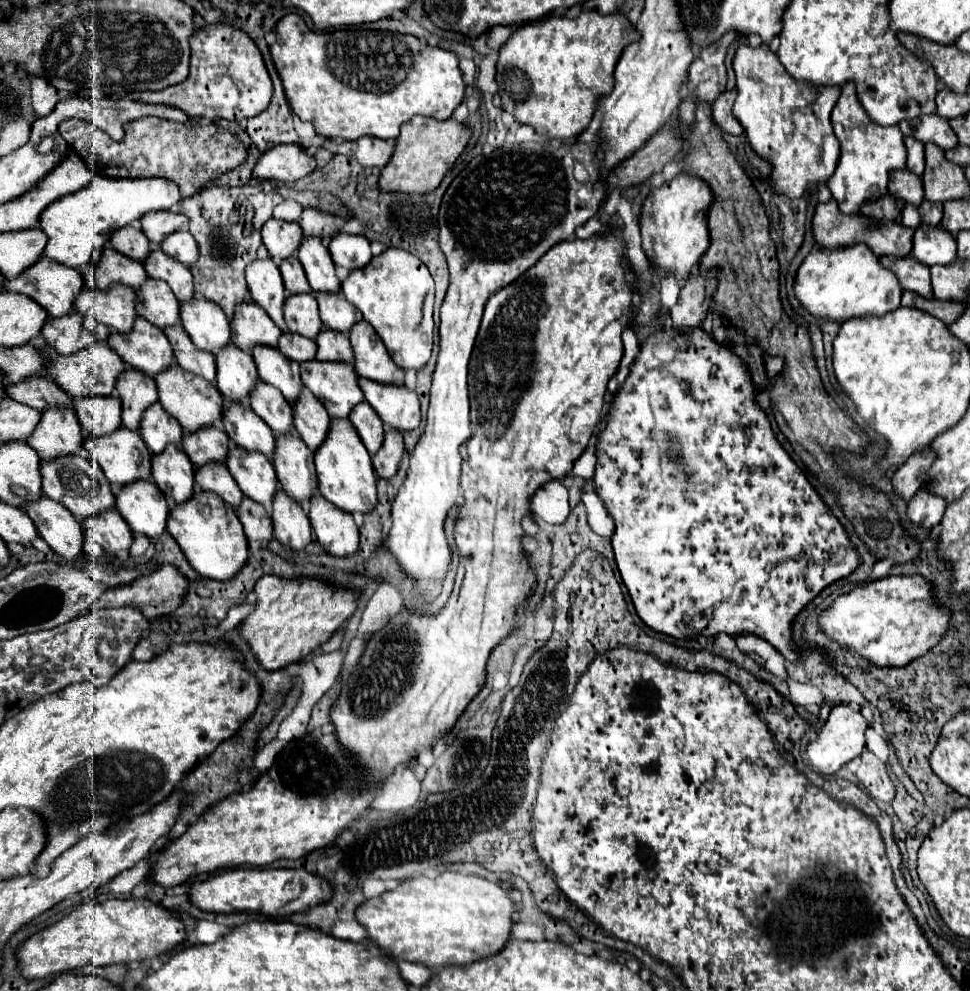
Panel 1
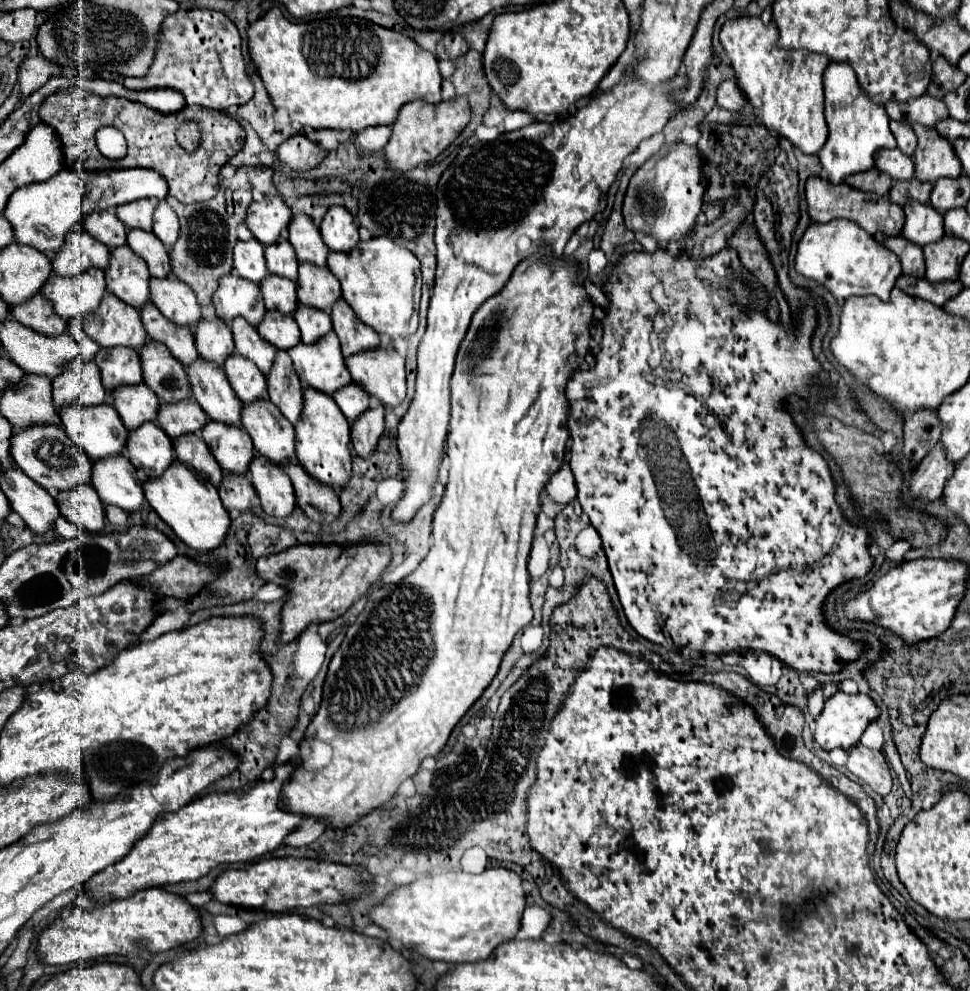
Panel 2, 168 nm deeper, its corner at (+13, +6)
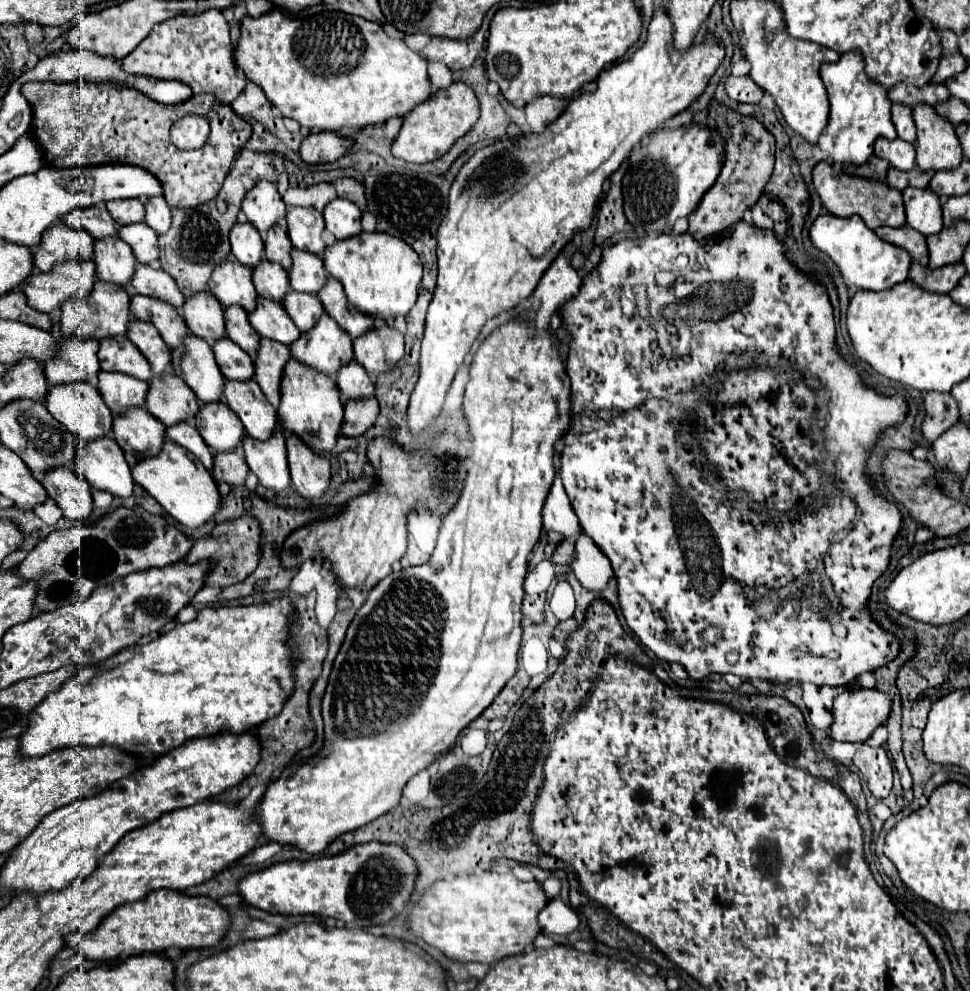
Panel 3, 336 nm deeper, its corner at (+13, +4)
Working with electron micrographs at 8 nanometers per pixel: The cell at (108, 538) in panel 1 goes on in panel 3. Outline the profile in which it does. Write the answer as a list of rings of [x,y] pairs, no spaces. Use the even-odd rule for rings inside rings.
[[[60,469],[58,473],[46,473],[42,479],[50,499],[62,509],[66,519],[86,523],[94,511],[92,487],[72,469]]]

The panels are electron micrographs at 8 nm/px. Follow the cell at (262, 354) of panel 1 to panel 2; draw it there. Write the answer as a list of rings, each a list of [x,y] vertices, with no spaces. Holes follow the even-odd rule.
[[[234,319],[232,323],[232,335],[234,335],[234,345],[236,351],[240,355],[244,355],[246,359],[254,361],[256,367],[268,375],[274,355],[276,355],[276,347],[266,343],[266,339],[262,339],[256,331],[256,327],[250,327],[244,319]]]

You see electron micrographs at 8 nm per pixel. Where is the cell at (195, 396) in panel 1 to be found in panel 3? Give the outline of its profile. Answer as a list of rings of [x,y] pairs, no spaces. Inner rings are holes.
[[[132,321],[130,333],[126,333],[126,337],[142,351],[142,355],[148,359],[156,377],[162,377],[168,371],[168,367],[172,367],[170,347],[162,341],[162,337],[160,337],[158,329],[154,329],[154,325],[146,325],[142,321]]]

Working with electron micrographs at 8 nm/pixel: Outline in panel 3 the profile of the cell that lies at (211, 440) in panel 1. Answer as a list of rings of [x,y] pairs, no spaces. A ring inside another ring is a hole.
[[[174,373],[166,377],[154,377],[150,383],[150,393],[146,397],[146,409],[166,427],[178,423],[194,423],[200,409],[194,391]]]

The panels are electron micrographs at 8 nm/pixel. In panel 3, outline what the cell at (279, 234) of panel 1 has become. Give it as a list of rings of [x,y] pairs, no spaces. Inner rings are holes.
[[[258,183],[252,191],[246,193],[242,201],[242,211],[248,221],[266,237],[266,231],[278,223],[280,217],[286,215],[286,205],[272,183]]]

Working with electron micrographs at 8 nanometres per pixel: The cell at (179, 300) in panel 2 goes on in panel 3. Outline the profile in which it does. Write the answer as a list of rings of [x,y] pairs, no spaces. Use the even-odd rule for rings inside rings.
[[[138,265],[138,271],[134,273],[134,293],[148,295],[154,299],[160,299],[164,303],[170,303],[174,309],[182,309],[186,297],[178,289],[176,281],[162,269],[154,269],[150,265]]]

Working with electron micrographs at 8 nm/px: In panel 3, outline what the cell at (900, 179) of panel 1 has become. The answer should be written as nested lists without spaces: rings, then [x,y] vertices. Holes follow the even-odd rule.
[[[880,137],[874,143],[874,155],[880,159],[886,159],[892,167],[896,167],[900,171],[910,171],[916,165],[914,145],[906,145],[902,139],[886,141]]]

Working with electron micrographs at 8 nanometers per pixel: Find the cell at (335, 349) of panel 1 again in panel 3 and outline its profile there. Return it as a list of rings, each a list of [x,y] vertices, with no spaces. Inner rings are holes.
[[[290,291],[286,295],[286,301],[282,301],[282,305],[288,311],[288,315],[292,317],[292,321],[296,323],[296,327],[300,329],[300,333],[310,331],[324,313],[320,299],[318,297],[306,297],[306,293]]]

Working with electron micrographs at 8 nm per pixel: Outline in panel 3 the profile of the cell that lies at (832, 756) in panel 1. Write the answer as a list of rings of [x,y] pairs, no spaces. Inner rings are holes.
[[[846,689],[834,699],[830,737],[834,741],[864,743],[890,715],[890,697],[876,689]]]

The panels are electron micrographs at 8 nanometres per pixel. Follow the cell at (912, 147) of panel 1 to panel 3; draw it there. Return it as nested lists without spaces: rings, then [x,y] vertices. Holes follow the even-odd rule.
[[[892,105],[892,123],[902,141],[906,143],[916,141],[916,125],[912,121],[912,109],[906,109],[902,105]]]

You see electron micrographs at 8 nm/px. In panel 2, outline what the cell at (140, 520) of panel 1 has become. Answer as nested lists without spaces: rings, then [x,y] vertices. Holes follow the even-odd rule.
[[[124,455],[94,463],[90,483],[104,503],[118,505],[126,513],[138,511],[144,503],[144,491],[136,479],[136,469]]]

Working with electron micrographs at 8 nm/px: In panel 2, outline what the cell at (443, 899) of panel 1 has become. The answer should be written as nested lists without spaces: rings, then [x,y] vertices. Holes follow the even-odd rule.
[[[494,867],[478,875],[452,871],[446,875],[420,877],[414,883],[398,887],[394,893],[390,893],[386,903],[370,909],[370,917],[376,925],[386,929],[390,937],[400,939],[406,949],[418,951],[420,955],[434,961],[470,963],[486,959],[500,943],[516,937],[524,907],[526,907],[526,891],[522,887],[522,877],[510,869]]]

